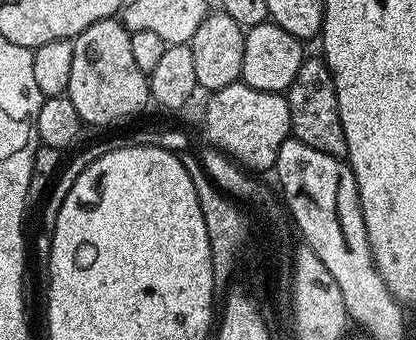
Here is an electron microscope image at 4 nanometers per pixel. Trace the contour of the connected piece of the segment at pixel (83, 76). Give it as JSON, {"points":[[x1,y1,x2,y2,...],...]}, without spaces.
{"points":[[120,18,87,25,87,29,72,40,72,44,71,81,67,98,71,105,75,105,75,113,79,113,82,124,105,127,108,123,129,119,139,114,145,106,150,106,149,76,139,69,131,50,131,32]]}

